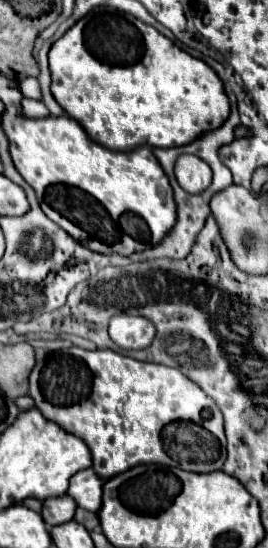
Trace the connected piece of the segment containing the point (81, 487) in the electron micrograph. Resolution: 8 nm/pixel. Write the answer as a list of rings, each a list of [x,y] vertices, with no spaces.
[[[87,469],[71,477],[71,487],[67,495],[71,495],[79,507],[87,511],[99,511],[101,493],[103,493],[101,489],[103,489],[103,479],[99,479],[93,469]]]

